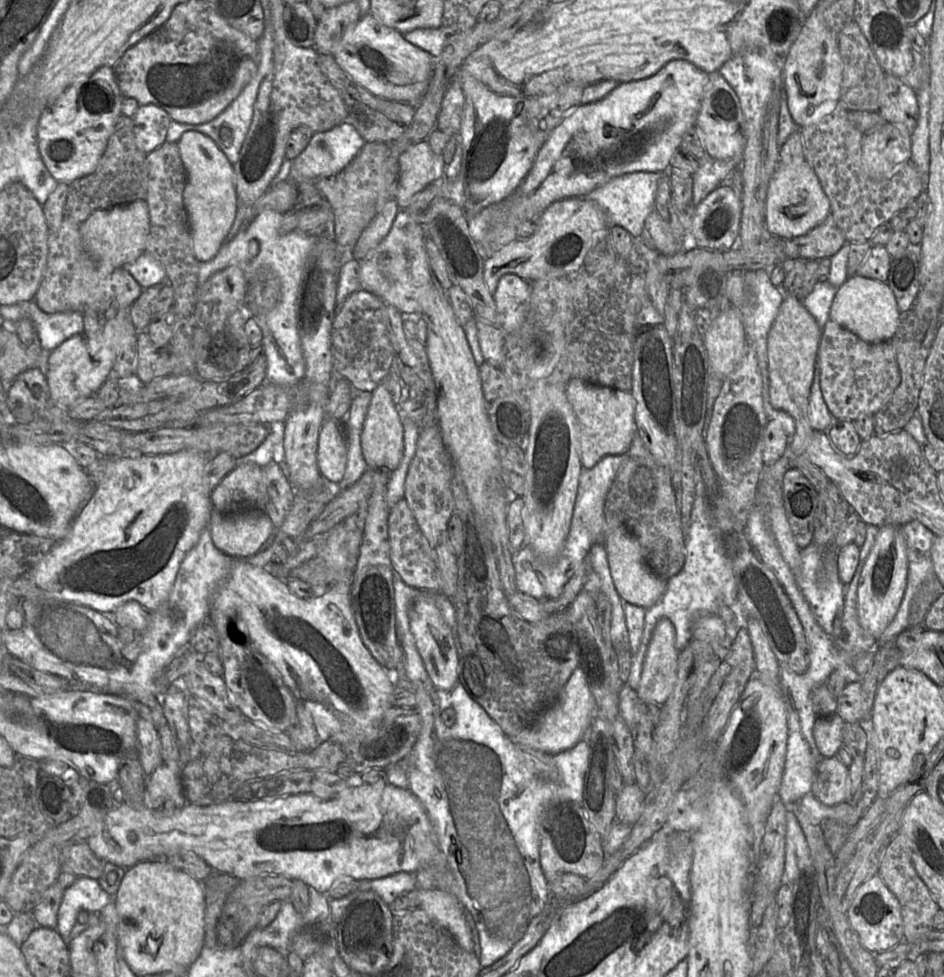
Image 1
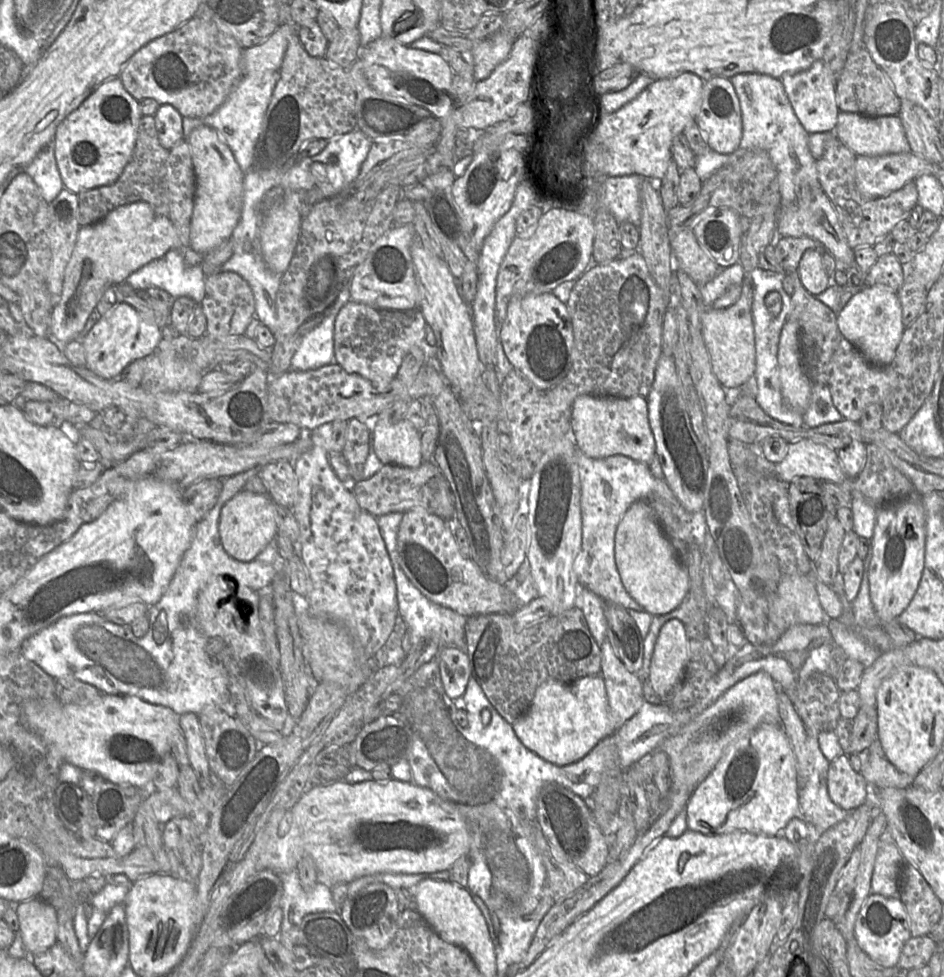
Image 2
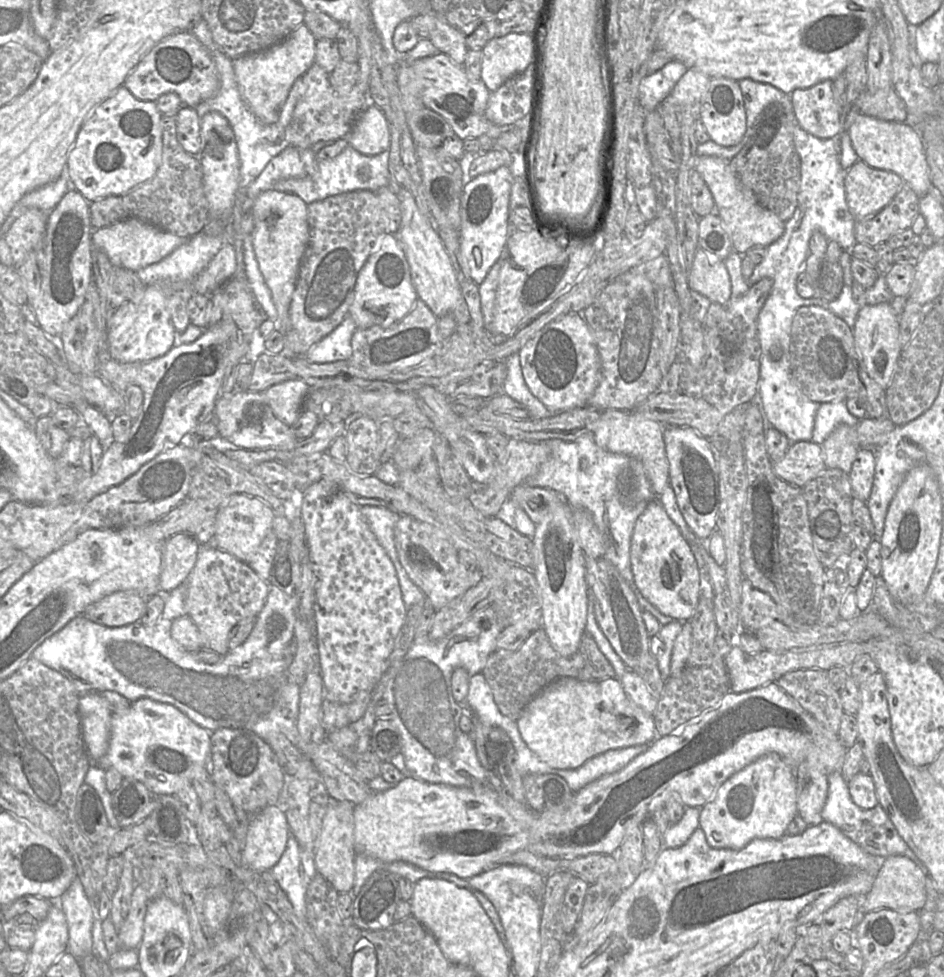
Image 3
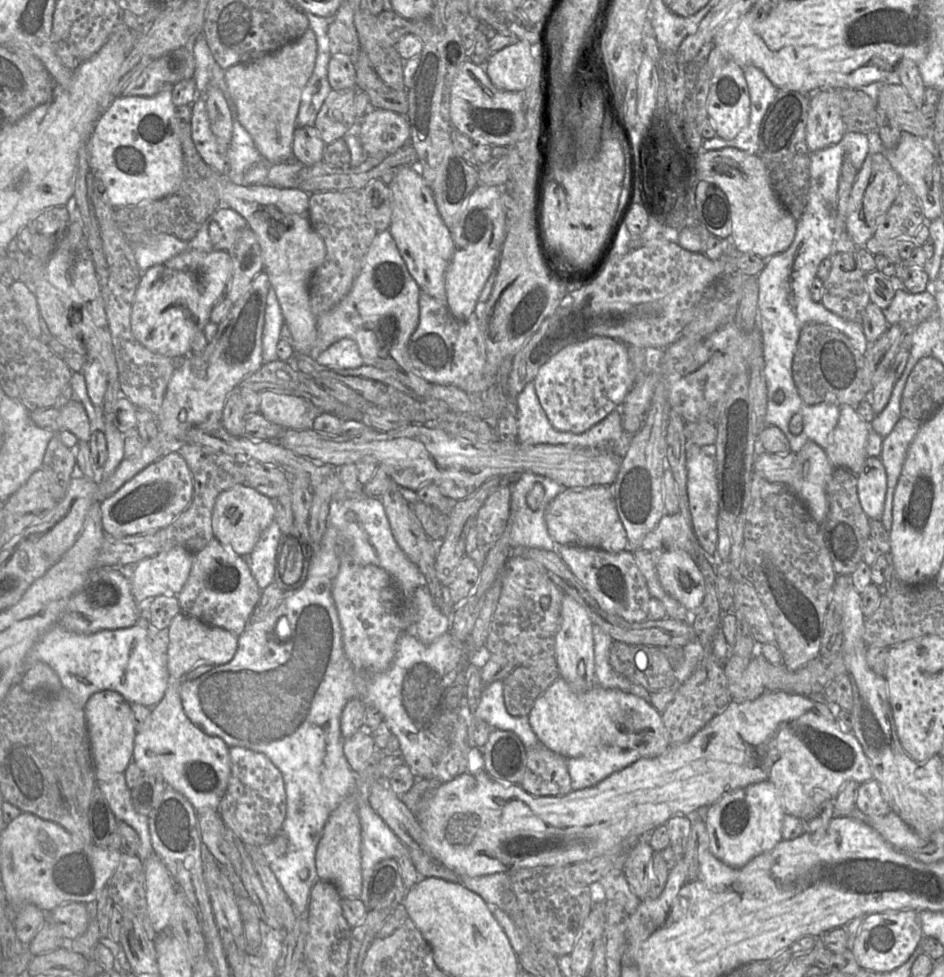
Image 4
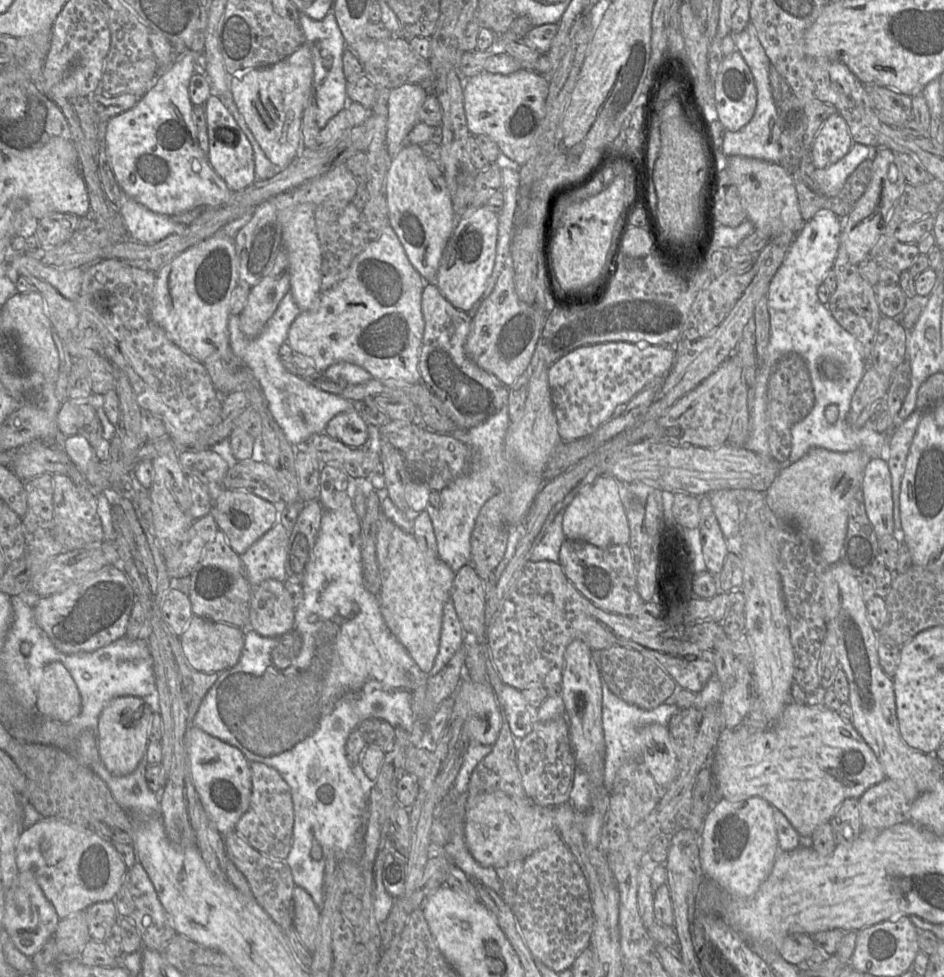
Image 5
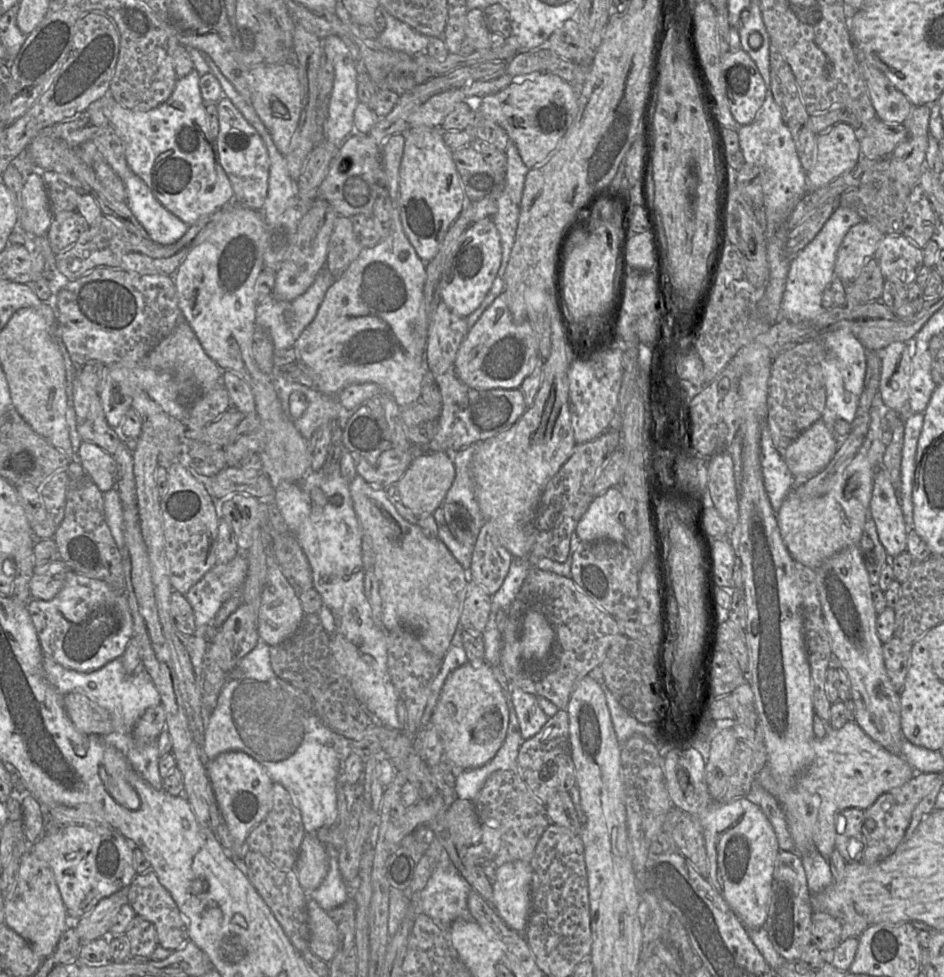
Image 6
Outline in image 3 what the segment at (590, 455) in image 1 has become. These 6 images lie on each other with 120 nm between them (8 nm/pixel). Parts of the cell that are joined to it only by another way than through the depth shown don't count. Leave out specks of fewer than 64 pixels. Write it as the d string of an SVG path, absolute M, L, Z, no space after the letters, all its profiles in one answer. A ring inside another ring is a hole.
M606 409L601 411L599 418L592 424L591 433L599 447L640 460L656 495L659 496L670 483L669 463L661 423L633 410Z

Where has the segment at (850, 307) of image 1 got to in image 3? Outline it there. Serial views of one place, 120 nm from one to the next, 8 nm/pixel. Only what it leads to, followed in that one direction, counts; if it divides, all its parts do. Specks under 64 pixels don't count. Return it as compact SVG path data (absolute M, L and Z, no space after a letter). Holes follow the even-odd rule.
M880 303L861 307L852 327L852 332L863 368L869 377L885 390L895 372L901 352L899 317L892 303Z

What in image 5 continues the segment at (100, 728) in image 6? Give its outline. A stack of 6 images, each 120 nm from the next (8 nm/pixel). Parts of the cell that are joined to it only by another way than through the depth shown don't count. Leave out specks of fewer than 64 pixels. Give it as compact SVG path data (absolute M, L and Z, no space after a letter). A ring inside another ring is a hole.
M51 662L43 670L38 685L35 711L44 719L69 723L81 712L81 696L70 673L60 662Z

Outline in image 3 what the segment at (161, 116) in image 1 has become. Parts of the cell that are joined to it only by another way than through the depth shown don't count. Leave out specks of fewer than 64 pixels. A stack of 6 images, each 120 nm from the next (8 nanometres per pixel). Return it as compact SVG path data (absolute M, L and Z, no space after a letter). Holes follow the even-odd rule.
M182 105L176 113L177 139L183 149L193 156L201 150L200 121L195 107Z

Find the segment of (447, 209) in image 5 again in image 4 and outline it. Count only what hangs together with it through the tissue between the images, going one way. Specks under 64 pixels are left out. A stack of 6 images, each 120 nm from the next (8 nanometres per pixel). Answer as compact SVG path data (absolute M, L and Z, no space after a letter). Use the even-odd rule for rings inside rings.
M411 165L398 168L388 186L392 200L389 230L407 269L422 291L445 301L445 272L453 253L453 239L438 212L433 190L420 175L418 166Z

